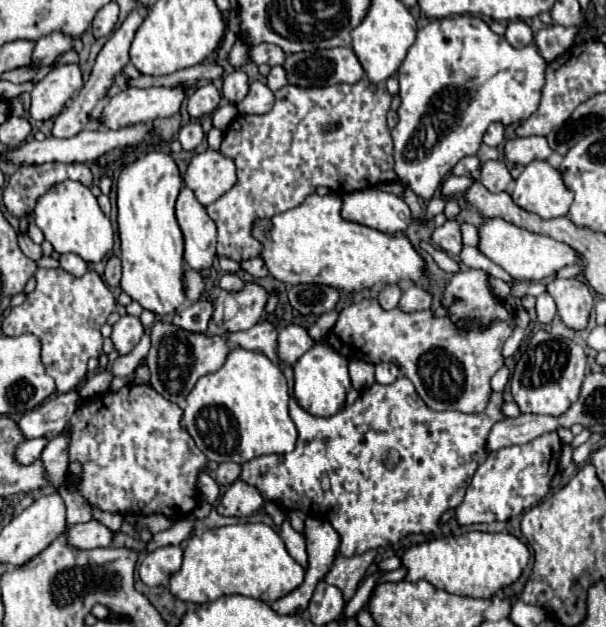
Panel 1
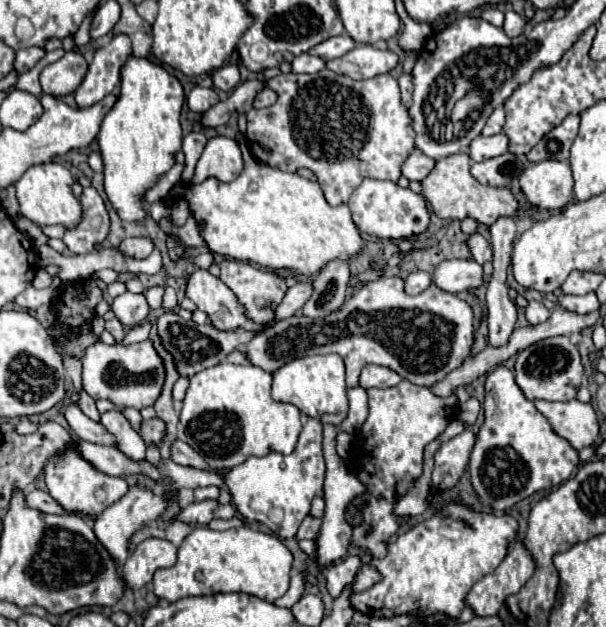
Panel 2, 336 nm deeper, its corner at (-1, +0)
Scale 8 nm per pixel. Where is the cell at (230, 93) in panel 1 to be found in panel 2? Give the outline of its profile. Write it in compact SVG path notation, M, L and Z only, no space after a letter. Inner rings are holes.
M227 64L213 72L213 86L223 92L233 92L239 84L239 66Z

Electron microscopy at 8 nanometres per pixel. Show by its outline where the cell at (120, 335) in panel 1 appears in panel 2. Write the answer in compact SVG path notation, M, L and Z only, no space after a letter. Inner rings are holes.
M125 292L125 294L117 296L113 300L111 308L113 308L117 320L123 326L129 326L129 328L145 322L147 314L149 314L149 306L145 302L145 296L143 294L131 294L131 292Z

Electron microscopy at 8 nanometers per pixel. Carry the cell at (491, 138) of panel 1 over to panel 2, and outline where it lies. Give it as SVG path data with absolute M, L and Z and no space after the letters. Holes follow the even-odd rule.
M497 108L497 110L489 116L489 120L487 120L487 124L485 124L485 128L483 128L483 136L499 134L499 132L503 130L503 124L505 124L505 112L503 112L503 108Z

